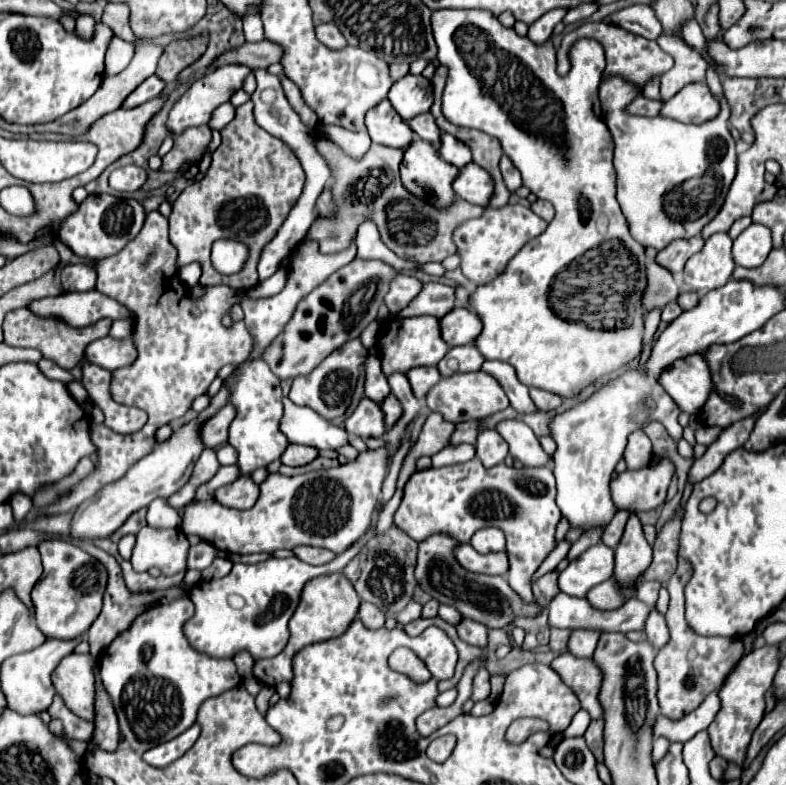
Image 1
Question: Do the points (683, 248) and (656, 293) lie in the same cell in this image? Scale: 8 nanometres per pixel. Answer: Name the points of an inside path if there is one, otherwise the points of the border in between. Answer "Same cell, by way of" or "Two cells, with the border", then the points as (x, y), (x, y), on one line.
Two cells, with the border (655, 260), (655, 262), (659, 266), (664, 267), (665, 270), (670, 271), (670, 273), (673, 273), (673, 276), (678, 278)

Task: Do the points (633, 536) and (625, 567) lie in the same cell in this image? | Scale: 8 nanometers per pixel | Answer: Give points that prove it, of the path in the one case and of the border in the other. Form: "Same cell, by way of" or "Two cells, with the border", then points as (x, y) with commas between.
Same cell, by way of (631, 552)

